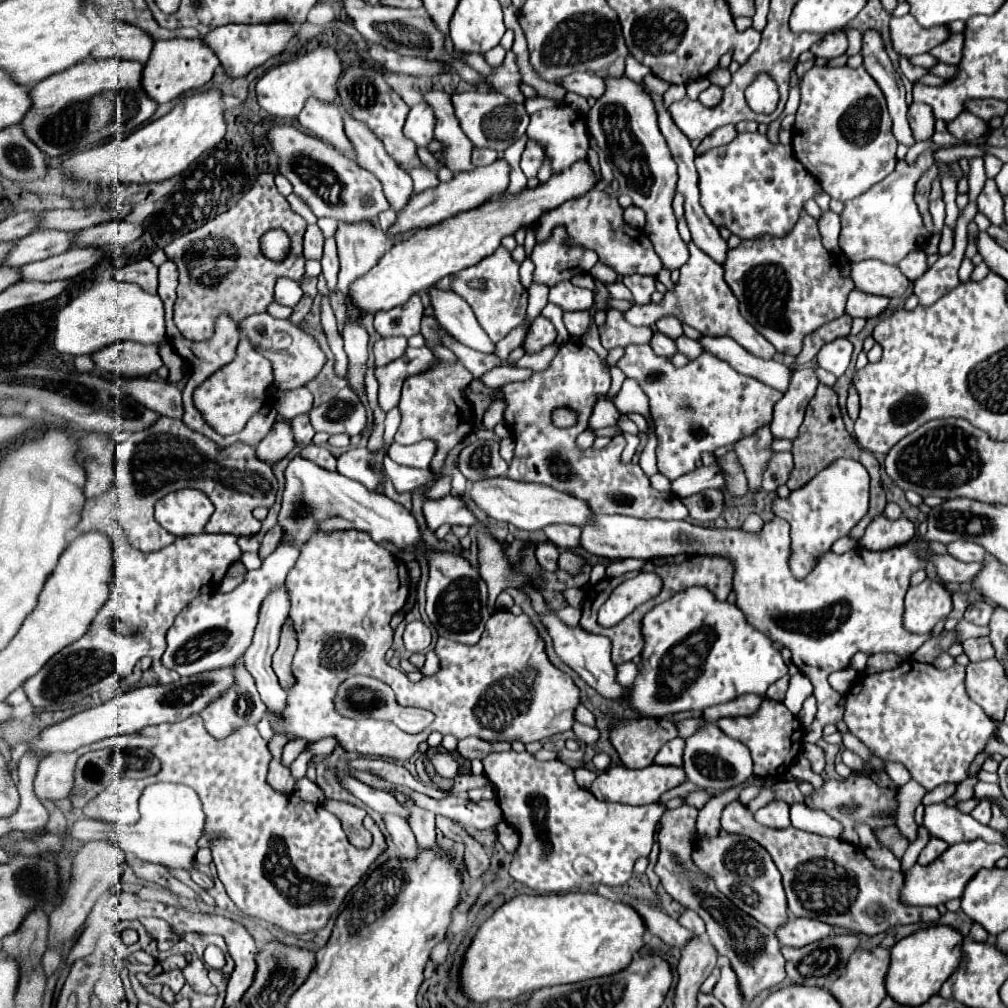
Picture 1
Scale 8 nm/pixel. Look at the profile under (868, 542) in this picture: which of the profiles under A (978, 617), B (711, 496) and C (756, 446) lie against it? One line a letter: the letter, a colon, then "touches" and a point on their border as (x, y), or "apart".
A: apart
B: apart
C: apart

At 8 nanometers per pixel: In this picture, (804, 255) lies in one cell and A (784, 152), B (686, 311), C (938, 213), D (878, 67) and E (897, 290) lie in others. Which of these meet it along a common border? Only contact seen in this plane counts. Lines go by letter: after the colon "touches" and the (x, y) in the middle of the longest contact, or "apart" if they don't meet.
A: touches (771, 235)
B: touches (742, 314)
C: apart
D: apart
E: touches (852, 281)

